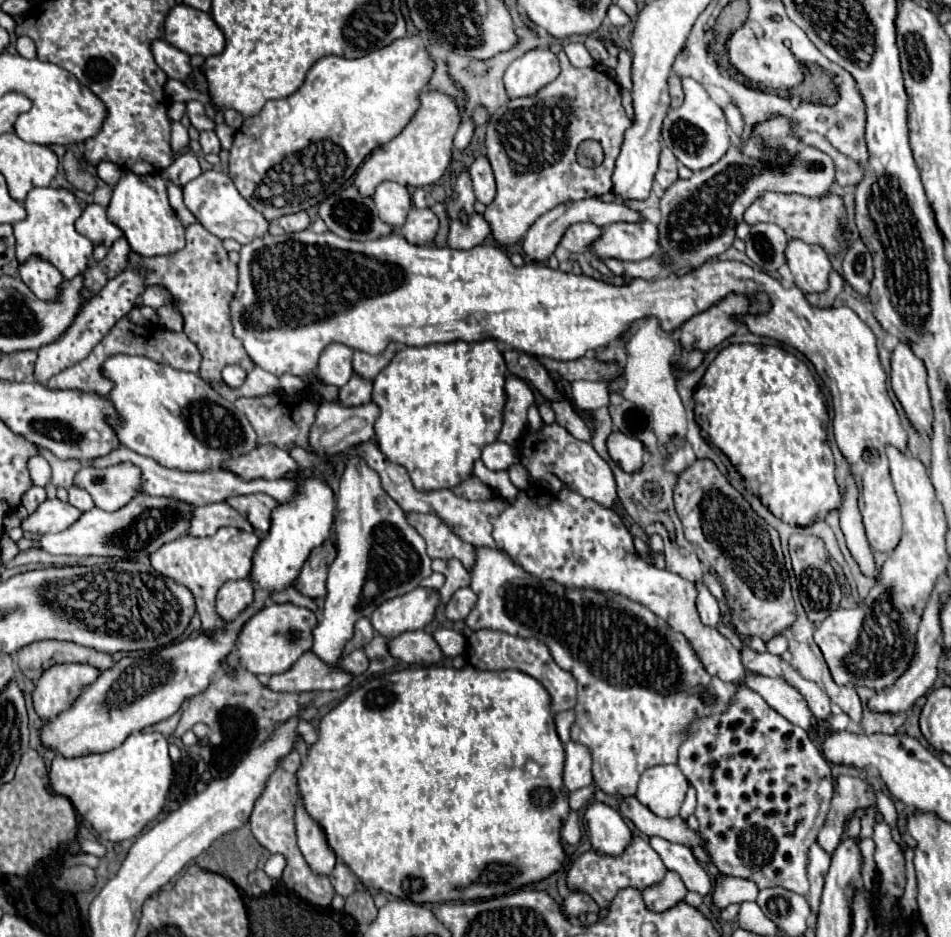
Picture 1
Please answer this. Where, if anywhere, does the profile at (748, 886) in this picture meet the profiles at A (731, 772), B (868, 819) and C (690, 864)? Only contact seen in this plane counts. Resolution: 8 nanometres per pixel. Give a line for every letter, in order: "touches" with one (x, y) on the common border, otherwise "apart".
A: touches (742, 878)
B: apart
C: touches (713, 887)

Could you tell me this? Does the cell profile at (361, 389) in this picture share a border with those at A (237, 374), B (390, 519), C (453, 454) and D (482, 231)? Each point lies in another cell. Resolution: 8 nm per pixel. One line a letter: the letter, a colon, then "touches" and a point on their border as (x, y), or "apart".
A: apart
B: apart
C: touches (371, 390)
D: apart

